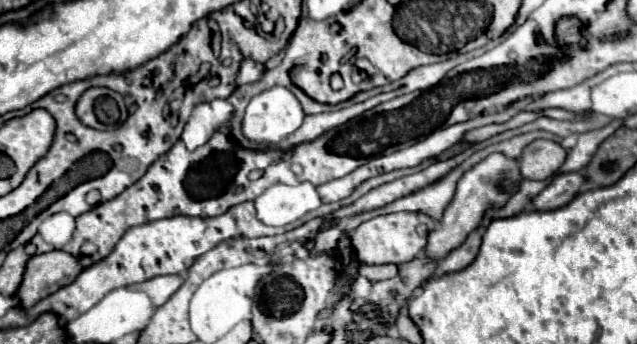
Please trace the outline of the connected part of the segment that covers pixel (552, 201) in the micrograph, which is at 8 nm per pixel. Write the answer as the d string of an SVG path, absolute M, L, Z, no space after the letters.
M570 172L570 174L560 174L556 176L544 190L538 194L538 198L532 200L534 210L556 210L568 204L584 184L584 176L580 172Z

